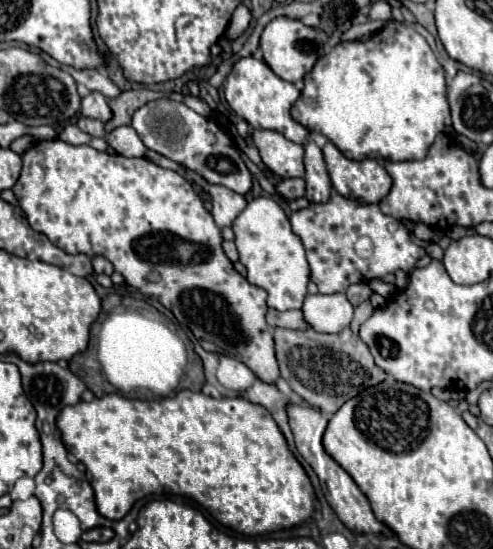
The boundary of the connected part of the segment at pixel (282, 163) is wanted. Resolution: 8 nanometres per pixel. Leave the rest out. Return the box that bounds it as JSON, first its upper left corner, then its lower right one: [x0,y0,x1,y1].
[251,129,303,177]

